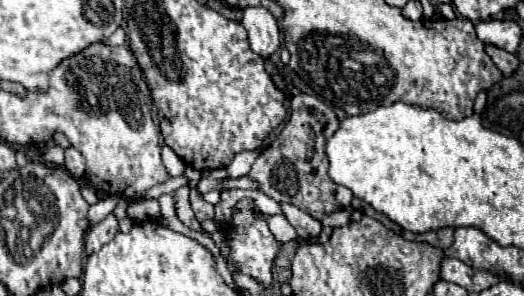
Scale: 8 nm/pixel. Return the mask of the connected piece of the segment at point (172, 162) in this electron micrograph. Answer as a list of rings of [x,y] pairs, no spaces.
[[[165,145],[163,147],[163,151],[161,151],[161,155],[163,155],[163,163],[165,163],[165,169],[167,169],[167,173],[171,175],[171,177],[179,177],[179,175],[183,175],[183,171],[185,171],[185,165],[183,165],[183,161]]]

